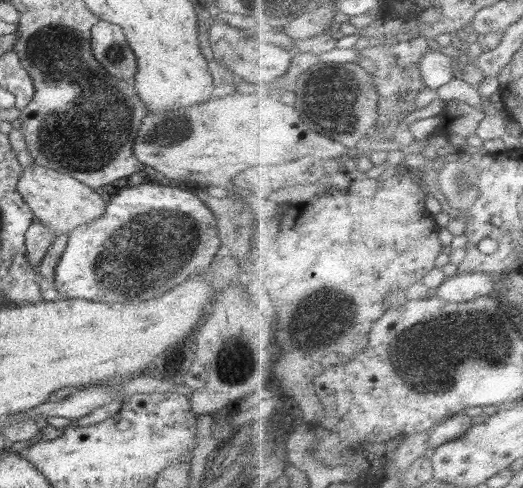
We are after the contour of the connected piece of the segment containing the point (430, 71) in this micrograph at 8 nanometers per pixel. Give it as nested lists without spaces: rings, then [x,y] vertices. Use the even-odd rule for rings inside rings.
[[[431,50],[422,60],[422,71],[427,87],[438,90],[443,85],[455,80],[455,54]]]

